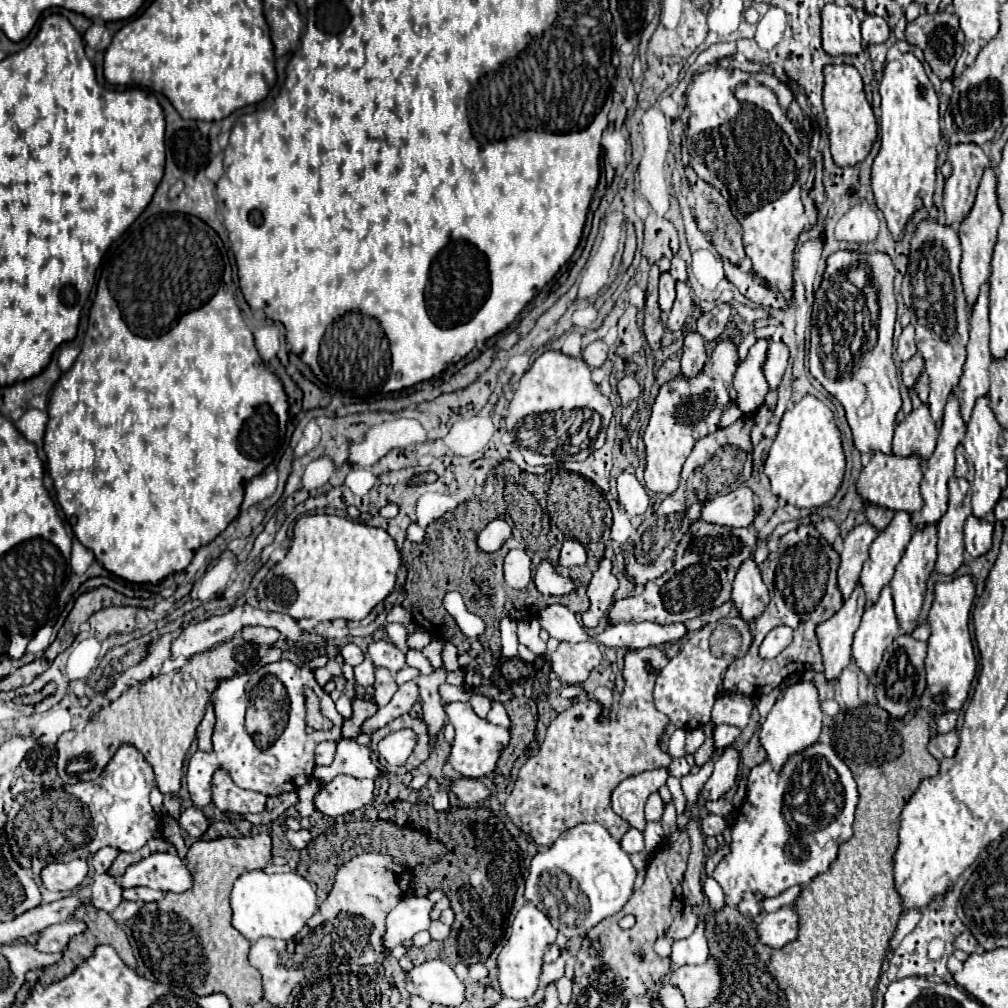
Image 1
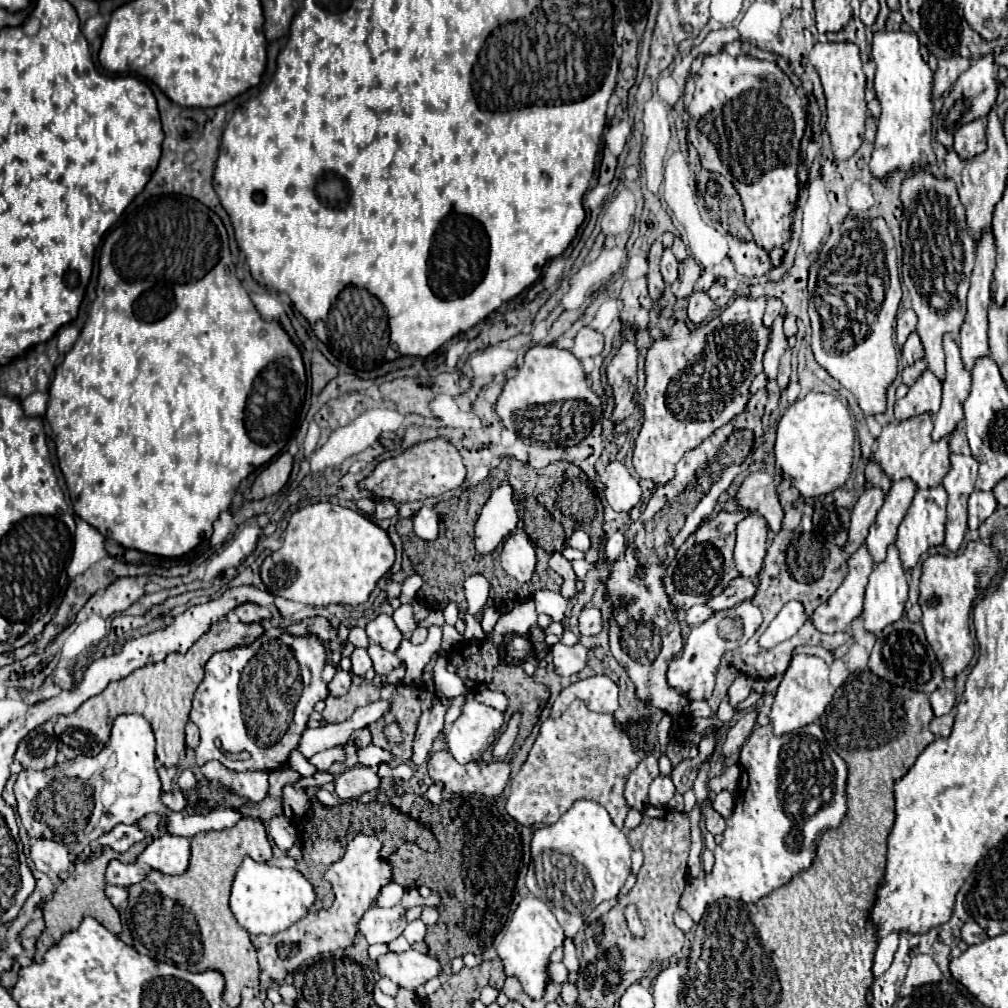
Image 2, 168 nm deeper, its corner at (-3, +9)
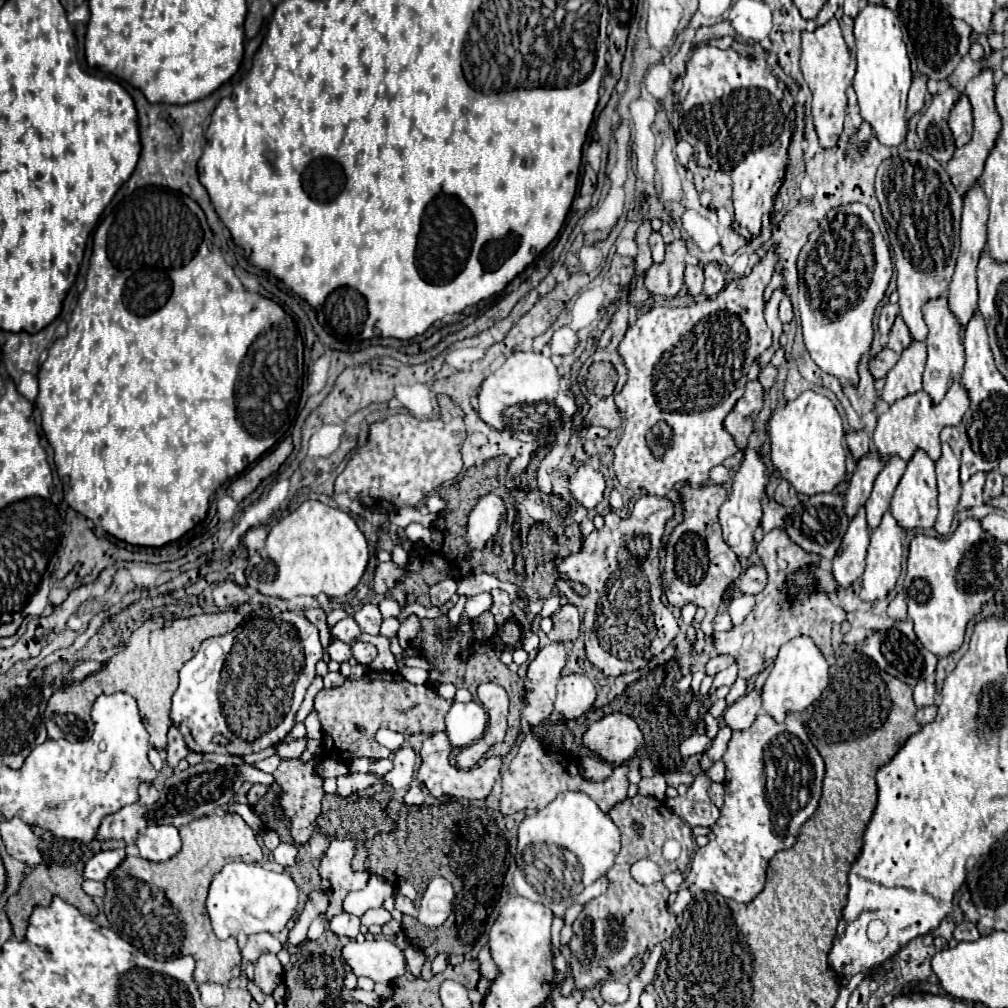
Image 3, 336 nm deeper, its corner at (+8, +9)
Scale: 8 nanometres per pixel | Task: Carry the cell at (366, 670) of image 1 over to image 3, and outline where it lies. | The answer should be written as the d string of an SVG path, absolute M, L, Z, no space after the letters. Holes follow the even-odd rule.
M340 640L330 642L330 646L328 646L326 650L328 650L330 658L336 660L336 662L340 662L340 664L342 664L342 662L348 662L348 660L352 658L352 650L350 650L350 646L344 644L344 642L340 642Z

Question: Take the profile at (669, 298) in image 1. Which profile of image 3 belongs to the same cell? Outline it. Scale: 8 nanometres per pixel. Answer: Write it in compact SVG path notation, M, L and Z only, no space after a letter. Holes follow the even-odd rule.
M652 232L652 236L650 236L650 250L652 250L652 260L656 262L656 264L660 264L662 260L664 260L664 242L662 242L662 236L660 236L660 232Z

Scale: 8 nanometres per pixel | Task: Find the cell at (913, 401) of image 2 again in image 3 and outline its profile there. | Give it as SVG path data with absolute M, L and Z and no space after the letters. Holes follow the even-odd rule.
M912 342L902 354L898 364L888 372L886 386L882 390L882 400L892 404L908 394L922 390L922 374L926 366L926 344Z

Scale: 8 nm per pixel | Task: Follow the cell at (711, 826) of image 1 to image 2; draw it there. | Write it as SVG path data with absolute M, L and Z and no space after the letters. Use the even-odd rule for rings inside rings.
M723 790L719 794L713 796L713 808L723 816L723 818L729 818L731 812L733 812L733 794Z

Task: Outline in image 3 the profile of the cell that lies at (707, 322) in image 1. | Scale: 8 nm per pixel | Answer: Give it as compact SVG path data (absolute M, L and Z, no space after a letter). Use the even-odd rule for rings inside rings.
M708 264L708 266L704 268L704 276L706 276L706 282L704 282L704 296L708 296L708 298L716 296L716 294L726 286L724 272L720 270L720 264Z

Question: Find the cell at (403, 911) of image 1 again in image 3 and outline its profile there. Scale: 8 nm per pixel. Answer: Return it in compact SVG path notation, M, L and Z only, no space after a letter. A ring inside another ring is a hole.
M338 914L330 920L330 930L336 936L348 936L348 938L356 938L360 932L360 918L352 916L352 914Z

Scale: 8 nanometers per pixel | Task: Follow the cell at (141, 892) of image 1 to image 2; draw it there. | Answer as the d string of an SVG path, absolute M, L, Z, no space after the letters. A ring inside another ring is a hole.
M111 860L105 870L105 880L107 884L115 884L115 886L131 886L135 882L141 882L145 874L147 874L145 868L137 862L123 864L119 860Z

